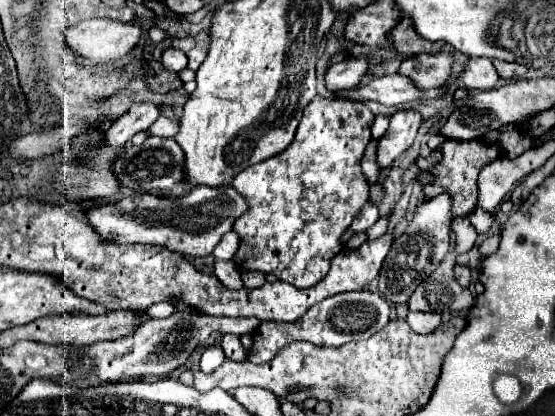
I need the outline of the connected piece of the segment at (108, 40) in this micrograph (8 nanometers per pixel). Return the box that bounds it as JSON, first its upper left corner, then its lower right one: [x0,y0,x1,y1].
[65,18,141,66]

